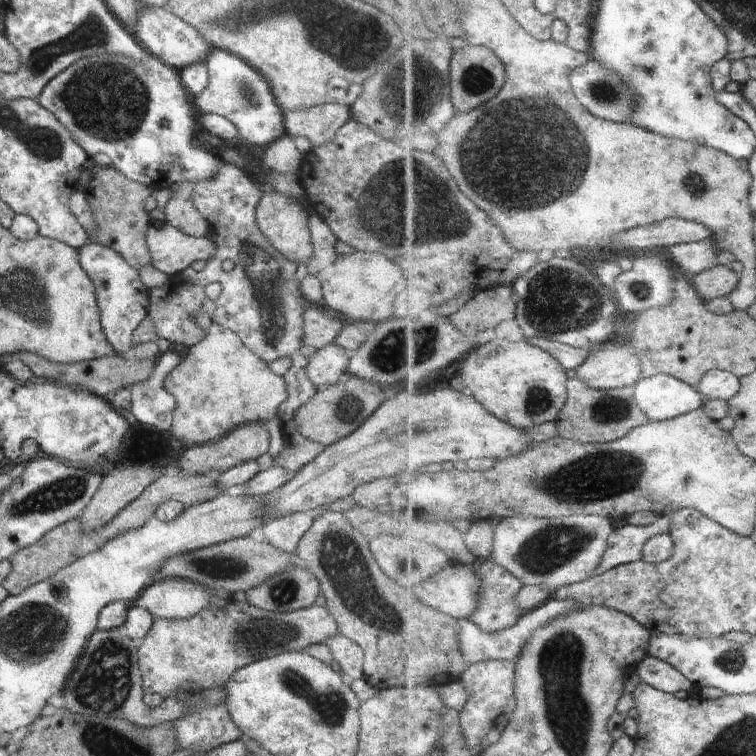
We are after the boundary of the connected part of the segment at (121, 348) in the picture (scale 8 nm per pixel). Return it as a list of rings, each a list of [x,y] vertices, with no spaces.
[[[86,243],[77,252],[77,260],[95,286],[104,334],[114,346],[116,354],[125,354],[126,347],[133,344],[133,332],[149,314],[149,290],[142,284],[137,270],[115,250],[100,243]]]

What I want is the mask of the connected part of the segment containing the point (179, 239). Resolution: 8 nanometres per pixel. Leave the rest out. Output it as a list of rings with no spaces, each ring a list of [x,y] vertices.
[[[152,220],[146,235],[151,265],[168,276],[179,273],[195,260],[211,261],[218,245],[208,237],[191,237],[163,221]]]

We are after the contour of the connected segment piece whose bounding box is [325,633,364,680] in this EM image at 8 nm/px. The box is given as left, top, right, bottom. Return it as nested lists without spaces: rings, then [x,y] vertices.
[[[340,633],[333,637],[328,637],[325,640],[333,659],[340,664],[341,672],[346,676],[350,676],[352,680],[360,680],[362,674],[362,658],[364,658],[364,651],[358,644],[354,644],[352,640],[340,636]]]

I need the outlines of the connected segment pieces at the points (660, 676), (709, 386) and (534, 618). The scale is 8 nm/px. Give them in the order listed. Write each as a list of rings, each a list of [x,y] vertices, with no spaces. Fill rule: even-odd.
[[[649,655],[642,661],[638,675],[642,682],[667,693],[678,694],[682,690],[691,694],[697,692],[697,687],[678,667],[654,655]]]
[[[712,369],[705,374],[698,387],[705,394],[706,399],[730,400],[741,391],[741,381],[742,379],[733,372]]]
[[[554,598],[546,604],[540,605],[536,609],[526,612],[520,622],[513,627],[500,632],[490,632],[482,628],[472,620],[460,620],[460,638],[462,638],[462,650],[464,656],[471,664],[478,664],[484,661],[518,661],[525,654],[527,644],[531,638],[543,628],[550,626],[556,619],[570,616],[579,610],[579,600],[577,598],[566,598],[558,600]]]

